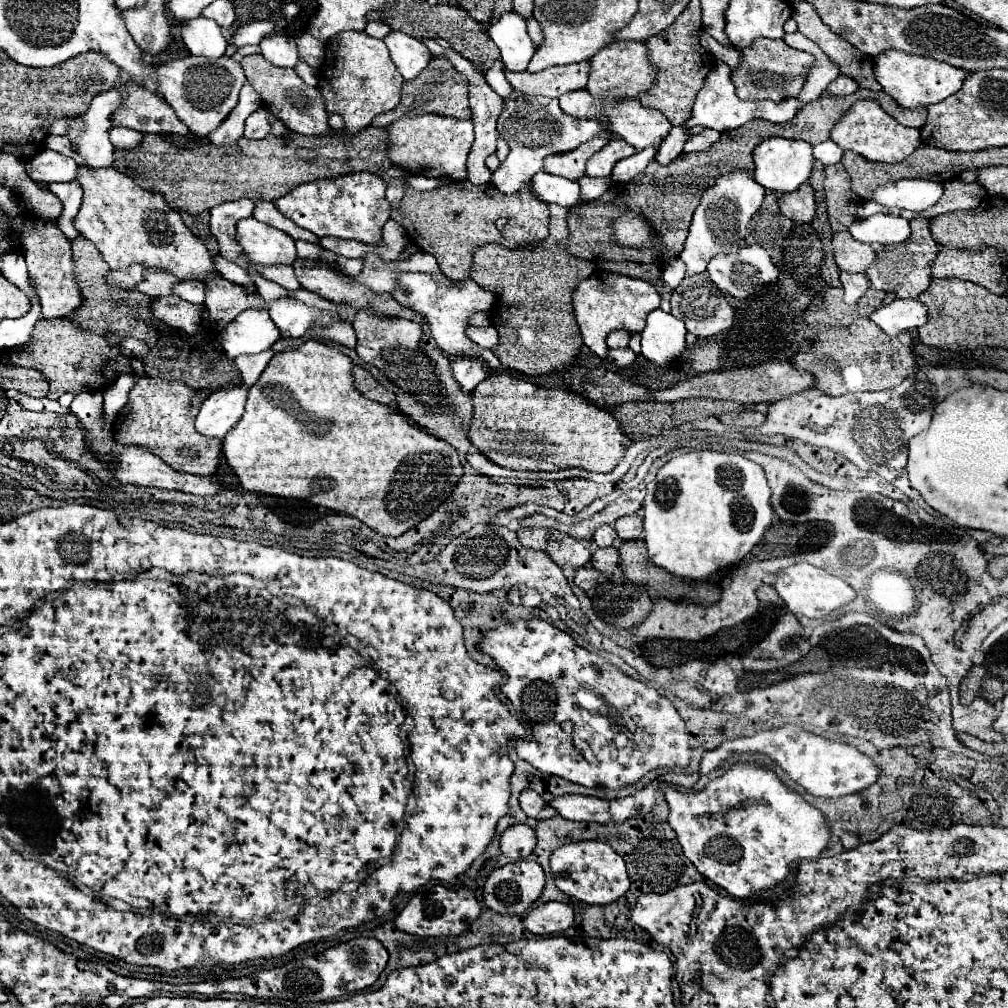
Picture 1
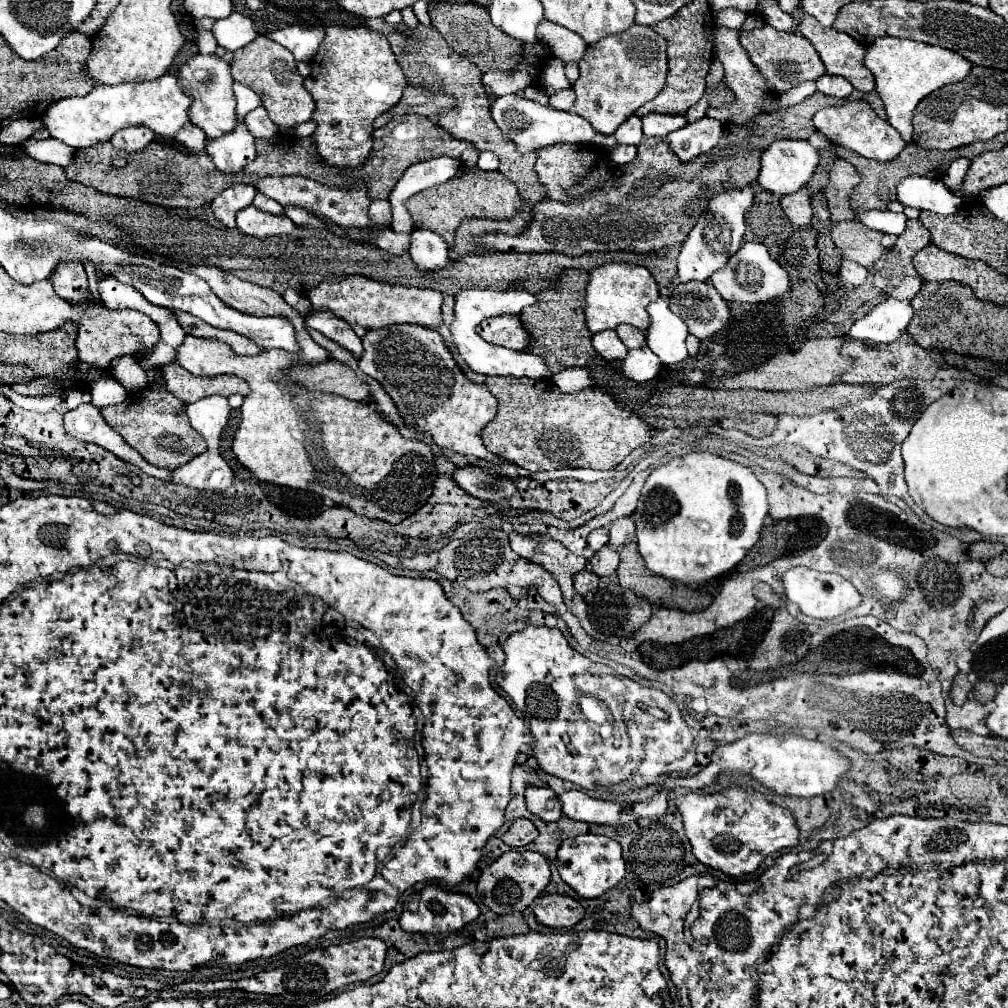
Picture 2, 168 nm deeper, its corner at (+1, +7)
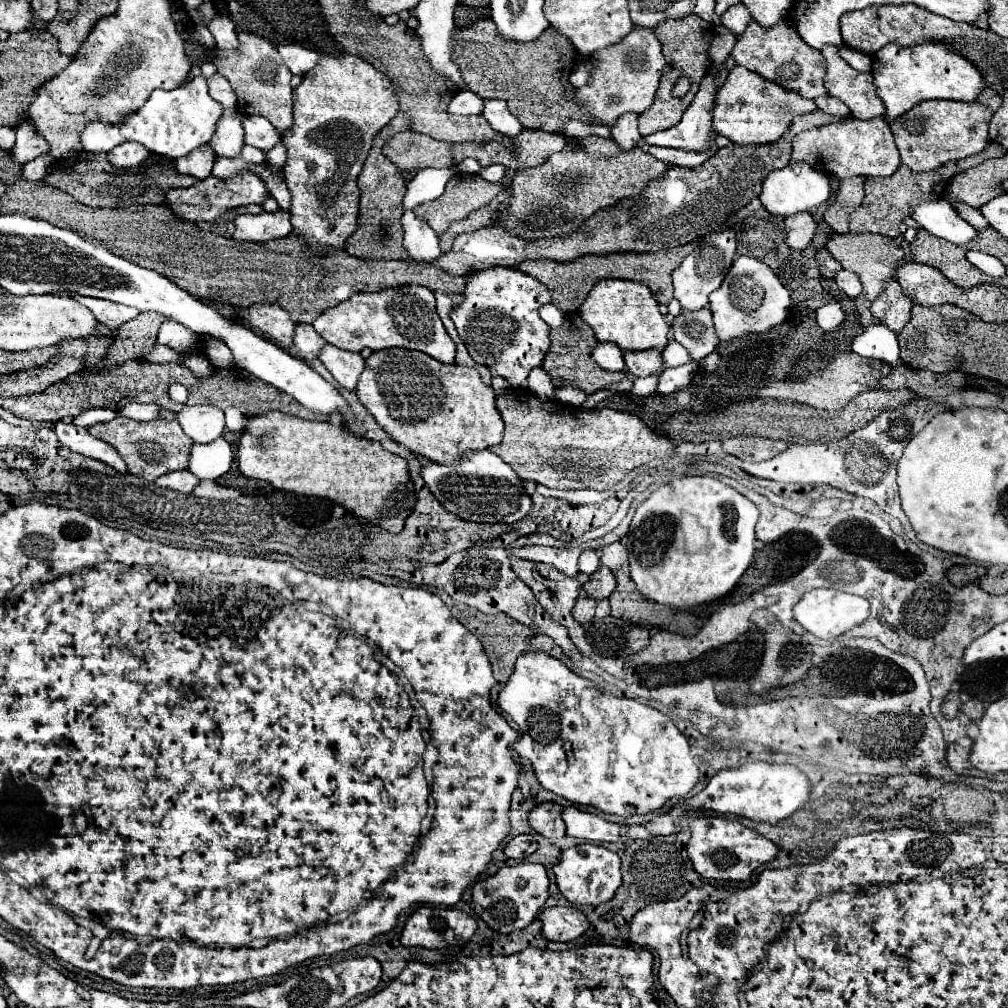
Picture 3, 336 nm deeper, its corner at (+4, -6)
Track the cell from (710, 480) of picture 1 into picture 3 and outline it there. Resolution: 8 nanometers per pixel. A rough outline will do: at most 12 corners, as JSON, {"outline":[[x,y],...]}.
{"outline":[[711,475],[653,491],[627,533],[651,601],[727,595],[759,509]]}

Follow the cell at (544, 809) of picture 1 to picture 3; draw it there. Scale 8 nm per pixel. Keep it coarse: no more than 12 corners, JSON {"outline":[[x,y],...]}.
{"outline":[[555,803],[529,811],[529,825],[547,839],[565,835],[565,823]]}

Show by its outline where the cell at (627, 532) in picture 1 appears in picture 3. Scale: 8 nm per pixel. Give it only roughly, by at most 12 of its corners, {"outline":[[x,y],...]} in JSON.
{"outline":[[617,541],[601,549],[601,565],[617,573],[627,549]]}

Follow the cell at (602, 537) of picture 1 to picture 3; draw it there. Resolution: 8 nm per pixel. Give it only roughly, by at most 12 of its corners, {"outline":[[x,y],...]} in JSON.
{"outline":[[587,549],[579,557],[579,571],[591,575],[599,565],[599,551]]}

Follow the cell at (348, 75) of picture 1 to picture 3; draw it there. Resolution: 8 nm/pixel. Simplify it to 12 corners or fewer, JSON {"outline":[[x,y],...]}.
{"outline":[[319,57],[293,91],[293,231],[319,253],[357,229],[395,85]]}

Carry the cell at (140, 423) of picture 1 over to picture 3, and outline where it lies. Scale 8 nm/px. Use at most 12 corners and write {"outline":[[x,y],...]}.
{"outline":[[117,415],[89,427],[149,483],[189,467],[177,421]]}

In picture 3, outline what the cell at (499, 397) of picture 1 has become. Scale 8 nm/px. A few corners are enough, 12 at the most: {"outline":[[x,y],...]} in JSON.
{"outline":[[495,399],[491,451],[525,481],[611,489],[673,453],[639,417]]}

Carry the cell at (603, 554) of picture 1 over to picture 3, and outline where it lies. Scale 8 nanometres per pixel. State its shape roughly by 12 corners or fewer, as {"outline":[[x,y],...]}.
{"outline":[[599,567],[583,585],[587,597],[607,599],[615,589],[611,569]]}

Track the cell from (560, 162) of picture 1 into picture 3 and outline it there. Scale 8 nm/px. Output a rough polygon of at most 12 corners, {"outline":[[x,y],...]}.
{"outline":[[653,29],[589,57],[583,115],[613,127],[647,111],[665,67]]}

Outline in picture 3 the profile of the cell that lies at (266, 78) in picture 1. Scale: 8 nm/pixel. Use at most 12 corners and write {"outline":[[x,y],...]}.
{"outline":[[239,33],[213,63],[241,115],[293,125],[293,75],[271,43]]}

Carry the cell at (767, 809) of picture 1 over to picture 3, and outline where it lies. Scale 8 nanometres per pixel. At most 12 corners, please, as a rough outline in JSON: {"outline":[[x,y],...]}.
{"outline":[[689,817],[687,853],[705,879],[749,881],[781,851],[723,817]]}

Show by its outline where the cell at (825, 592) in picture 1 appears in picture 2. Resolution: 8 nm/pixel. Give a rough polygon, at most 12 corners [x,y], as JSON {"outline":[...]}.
{"outline":[[802,566],[784,574],[802,614],[838,618],[862,602],[840,574]]}

